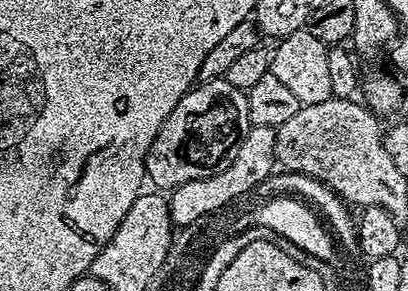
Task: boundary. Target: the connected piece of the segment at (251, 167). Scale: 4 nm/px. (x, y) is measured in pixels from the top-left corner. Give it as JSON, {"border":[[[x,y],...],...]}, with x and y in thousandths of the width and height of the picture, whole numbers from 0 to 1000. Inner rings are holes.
{"border":[[[652,430],[610,433],[598,481],[583,498],[583,526],[574,526],[564,567],[554,567],[554,581],[544,581],[515,608],[495,608],[485,622],[456,622],[451,636],[436,636],[419,656],[412,715],[422,735],[424,770],[434,784],[468,766],[488,770],[507,739],[544,722],[556,698],[569,698],[576,684],[593,680],[605,656],[623,653],[635,629],[652,625],[657,612],[659,625],[679,574],[676,440]]]}

